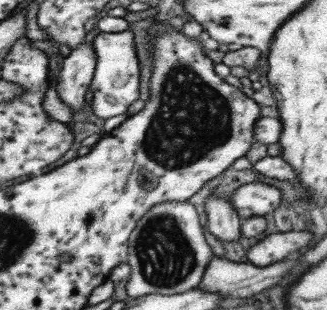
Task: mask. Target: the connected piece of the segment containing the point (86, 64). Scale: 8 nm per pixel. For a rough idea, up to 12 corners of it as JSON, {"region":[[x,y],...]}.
{"region":[[82,41],[62,58],[55,91],[76,112],[91,83],[95,54]]}

